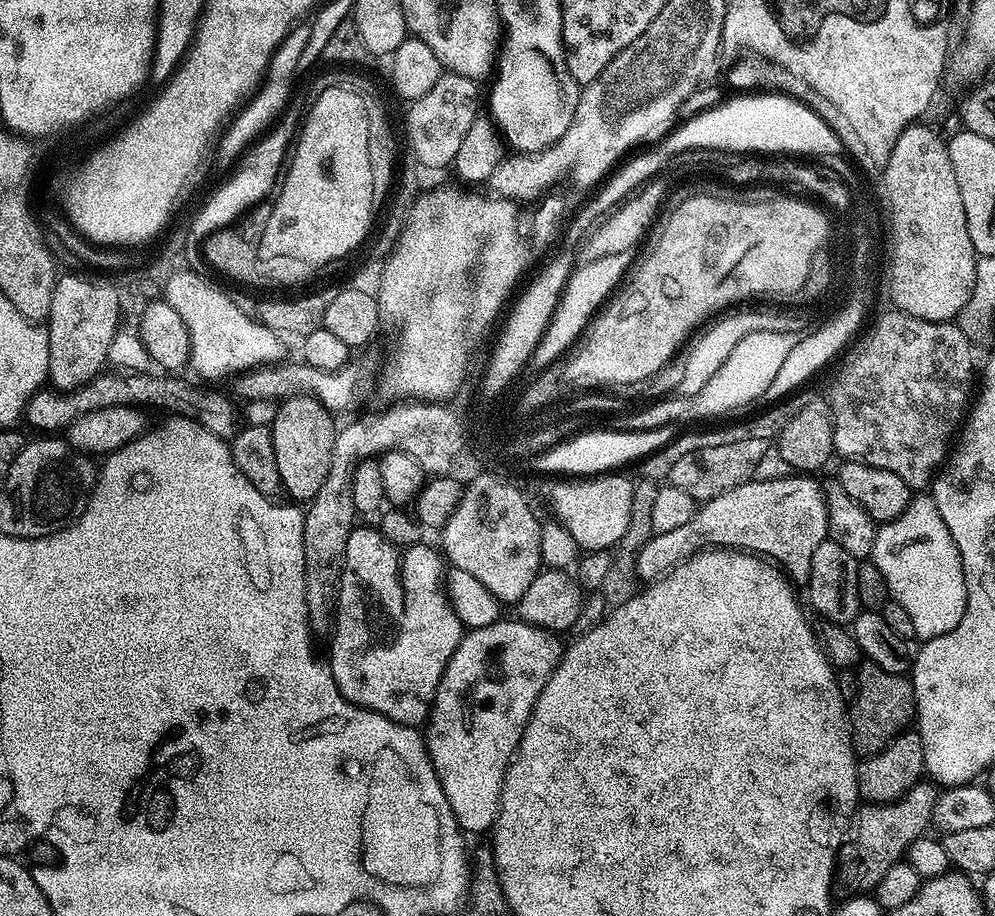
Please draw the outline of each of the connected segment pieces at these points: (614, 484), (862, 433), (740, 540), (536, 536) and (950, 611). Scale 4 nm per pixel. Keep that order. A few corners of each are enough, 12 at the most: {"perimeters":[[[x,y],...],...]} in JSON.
{"perimeters":[[[564,478],[555,519],[580,550],[623,541],[631,479]],[[882,313],[830,400],[835,455],[927,489],[973,391],[959,323]],[[815,477],[751,479],[655,533],[654,582],[701,551],[778,562],[804,584],[827,537]],[[510,481],[463,485],[442,529],[452,568],[515,605],[541,527]],[[931,495],[877,527],[870,560],[917,641],[962,622],[962,558]]]}

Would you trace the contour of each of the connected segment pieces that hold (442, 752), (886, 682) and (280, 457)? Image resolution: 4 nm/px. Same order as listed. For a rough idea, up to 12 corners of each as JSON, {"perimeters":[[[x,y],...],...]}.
{"perimeters":[[[501,618],[465,631],[426,743],[465,833],[496,823],[508,765],[564,657]],[[861,663],[852,749],[881,752],[913,723],[911,679]],[[289,397],[271,426],[280,487],[310,502],[338,431],[315,397]]]}

